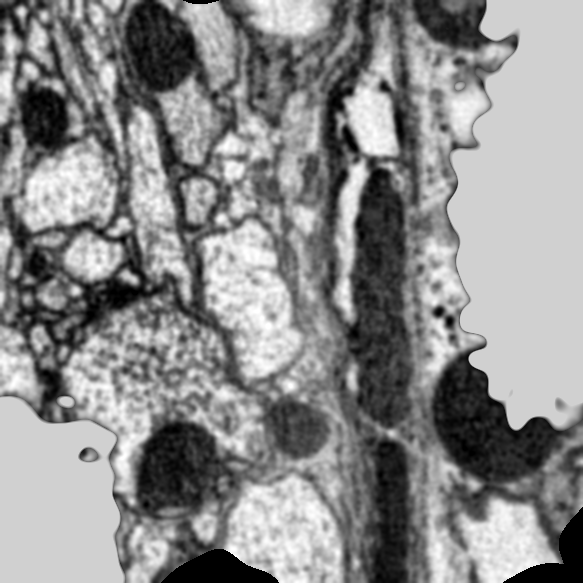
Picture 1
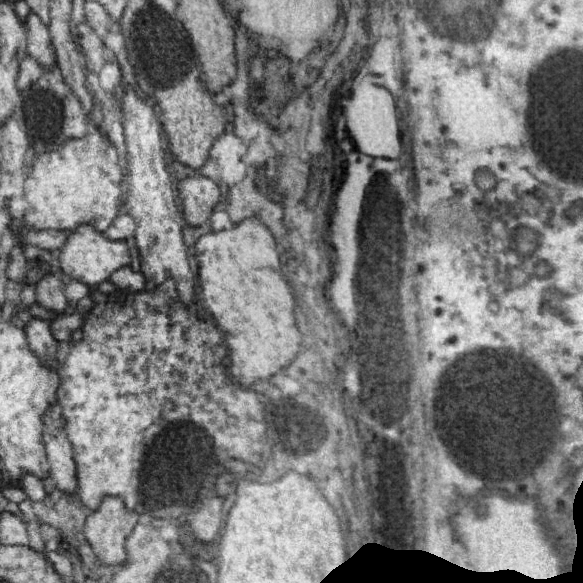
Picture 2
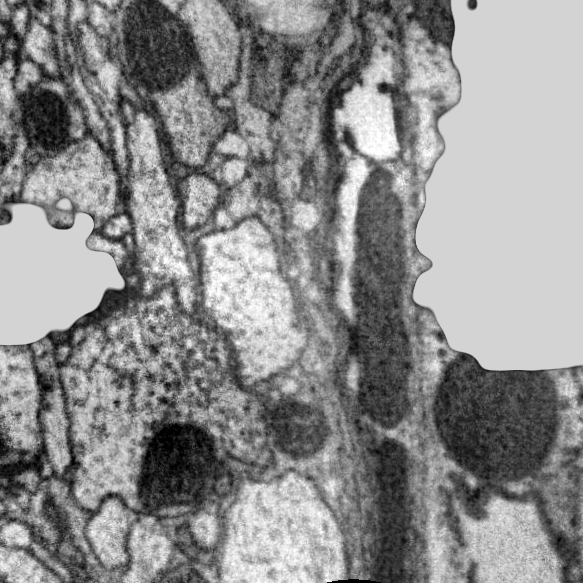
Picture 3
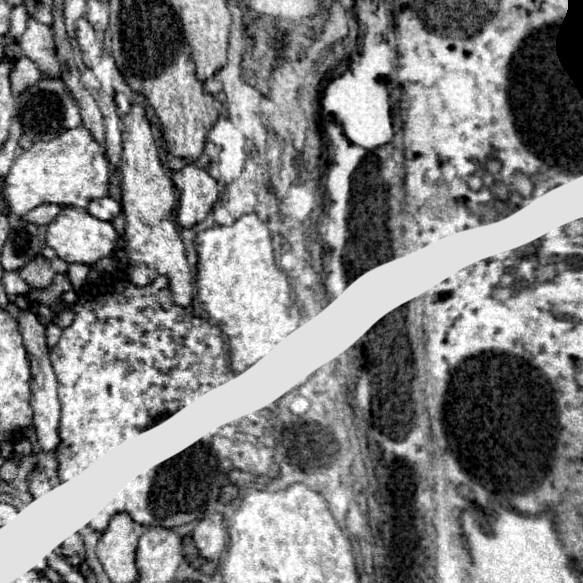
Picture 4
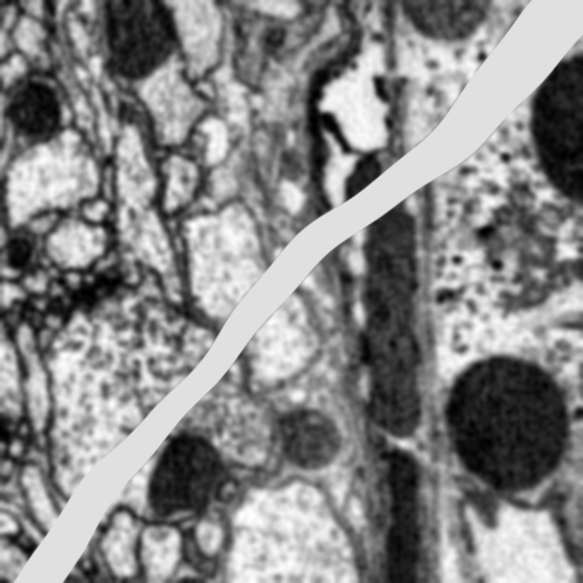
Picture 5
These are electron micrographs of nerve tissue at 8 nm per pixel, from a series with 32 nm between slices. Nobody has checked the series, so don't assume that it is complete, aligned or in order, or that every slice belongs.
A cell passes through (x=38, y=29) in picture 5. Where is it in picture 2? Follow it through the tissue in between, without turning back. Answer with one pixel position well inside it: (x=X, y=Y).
(x=39, y=46)

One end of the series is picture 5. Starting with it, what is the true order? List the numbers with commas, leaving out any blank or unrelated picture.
5, 4, 3, 1, 2

